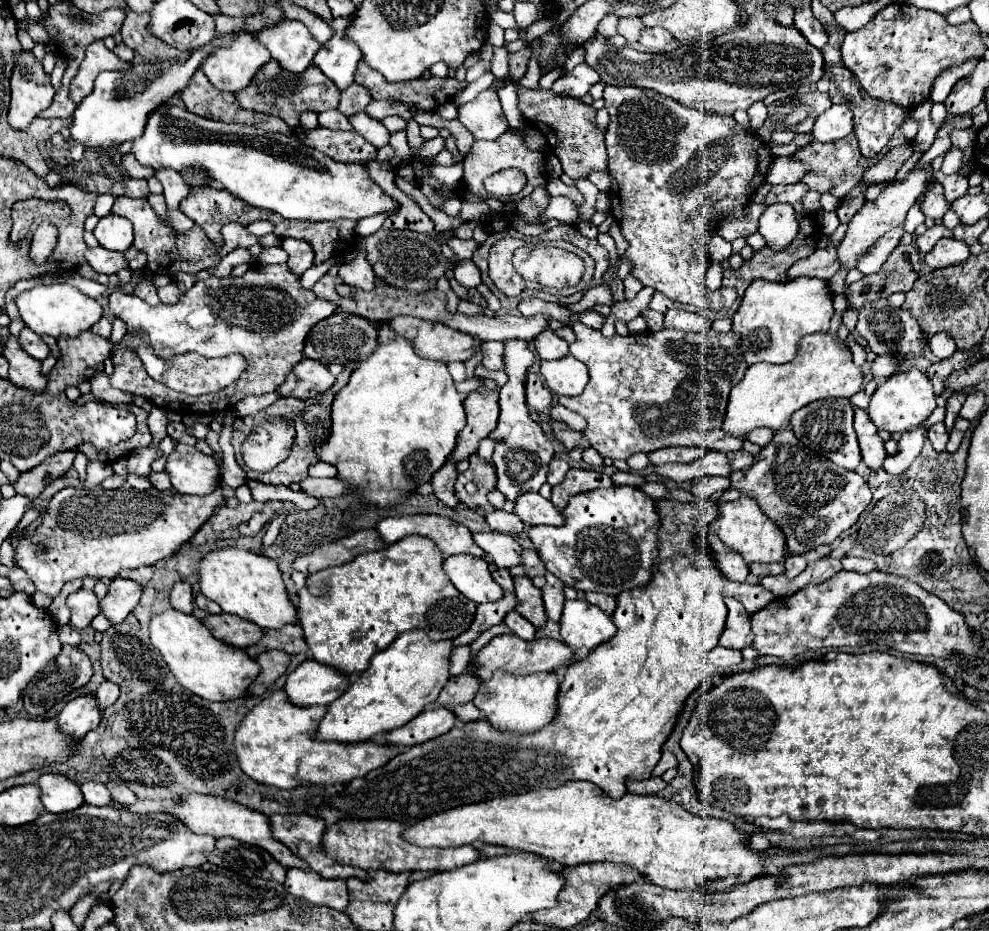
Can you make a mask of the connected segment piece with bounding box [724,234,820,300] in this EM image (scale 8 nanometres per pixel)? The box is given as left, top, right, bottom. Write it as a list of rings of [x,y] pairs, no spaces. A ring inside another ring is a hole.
[[[802,234],[794,238],[794,242],[782,250],[772,252],[768,246],[754,254],[750,262],[746,262],[740,270],[724,270],[724,286],[734,288],[738,292],[738,298],[742,300],[744,290],[750,286],[750,282],[762,278],[770,282],[786,282],[788,280],[788,268],[802,258],[808,258],[814,252],[814,246],[820,236],[810,236],[810,250]]]

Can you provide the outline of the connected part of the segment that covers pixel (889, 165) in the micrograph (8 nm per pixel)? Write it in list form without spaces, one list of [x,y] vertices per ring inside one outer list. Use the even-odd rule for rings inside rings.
[[[904,144],[904,146],[896,146],[892,150],[886,152],[884,158],[878,160],[878,164],[874,164],[872,168],[868,168],[868,172],[864,174],[866,180],[878,184],[878,182],[892,182],[896,172],[900,170],[900,166],[914,154],[912,146],[910,144]]]

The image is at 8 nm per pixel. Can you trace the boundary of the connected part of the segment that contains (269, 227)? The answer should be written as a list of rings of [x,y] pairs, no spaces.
[[[261,220],[249,224],[248,226],[246,226],[246,229],[251,234],[259,237],[273,232],[274,225],[267,220]]]

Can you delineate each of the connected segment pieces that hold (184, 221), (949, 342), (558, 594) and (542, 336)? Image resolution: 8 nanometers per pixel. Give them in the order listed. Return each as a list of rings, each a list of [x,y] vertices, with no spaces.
[[[170,210],[168,214],[170,214],[172,228],[174,228],[176,232],[190,232],[190,230],[192,230],[194,222],[192,222],[188,216],[184,216],[180,210]]]
[[[946,332],[934,334],[934,336],[930,338],[928,346],[930,346],[932,354],[934,354],[936,358],[940,358],[940,360],[942,360],[942,358],[948,358],[948,356],[952,356],[952,354],[956,352],[956,344],[954,344],[954,340],[952,340]]]
[[[550,572],[544,574],[546,584],[542,588],[542,598],[544,598],[544,606],[546,606],[546,614],[550,620],[558,622],[560,614],[562,614],[562,606],[566,602],[564,598],[564,584],[560,580],[556,580],[556,576],[552,576]]]
[[[546,328],[534,338],[534,346],[542,360],[558,360],[568,356],[568,344],[562,338],[558,338],[550,328]]]

